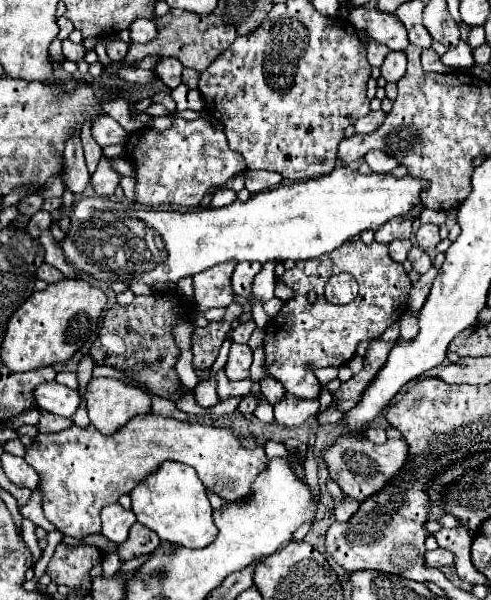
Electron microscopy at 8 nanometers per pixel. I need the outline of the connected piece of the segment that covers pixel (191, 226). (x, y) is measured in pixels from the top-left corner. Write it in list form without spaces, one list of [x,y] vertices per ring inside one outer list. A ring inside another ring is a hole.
[[[337,166],[335,172],[305,182],[295,182],[287,186],[277,186],[275,190],[265,190],[253,194],[247,202],[235,200],[223,208],[197,208],[197,210],[153,210],[153,208],[131,208],[127,204],[109,200],[109,198],[81,198],[73,204],[69,216],[69,230],[59,242],[59,248],[65,254],[65,260],[75,268],[79,280],[93,284],[133,284],[143,282],[155,286],[157,282],[177,284],[185,276],[193,276],[215,264],[223,262],[271,262],[271,260],[311,260],[321,254],[333,252],[345,240],[359,236],[363,230],[377,230],[387,220],[413,212],[413,218],[419,218],[421,190],[427,182],[403,176],[393,178],[389,174],[359,174],[349,166]]]

